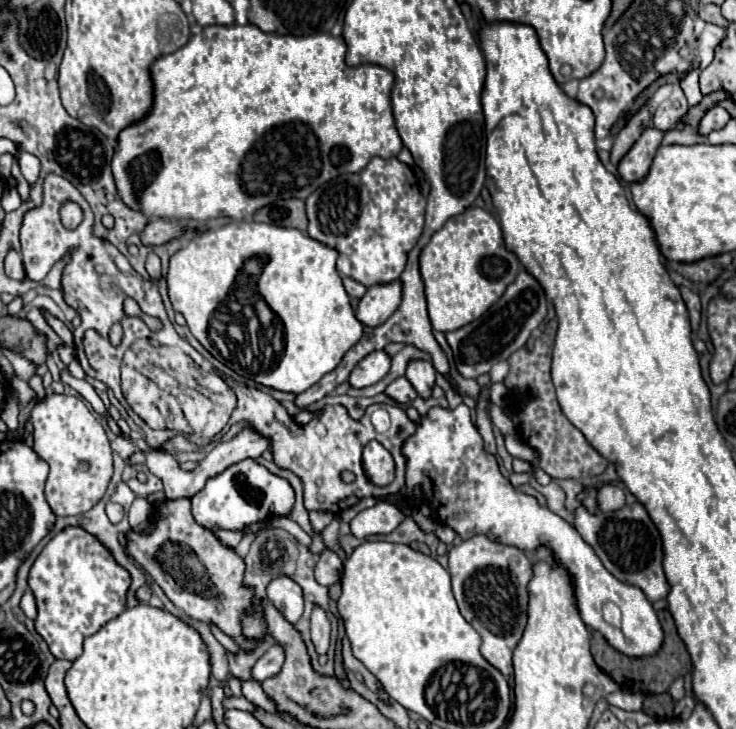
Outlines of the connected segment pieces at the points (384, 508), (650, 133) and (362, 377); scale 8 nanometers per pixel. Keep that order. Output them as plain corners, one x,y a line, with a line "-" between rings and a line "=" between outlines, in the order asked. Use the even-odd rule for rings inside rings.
377,502
373,508
359,512
351,520
351,532
357,538
367,538
375,534
391,534
403,520
405,520
405,514
395,504
=
647,128
641,138
633,144
633,148
621,158
621,162
617,164
617,174
623,178
623,182
633,184
633,182
641,182
649,168
651,168
651,160
663,140
665,132
657,130
657,128
=
385,350
371,352
357,364
357,368
353,368
349,376
349,384
353,388
365,388
377,384
389,372
389,368
391,368
391,358

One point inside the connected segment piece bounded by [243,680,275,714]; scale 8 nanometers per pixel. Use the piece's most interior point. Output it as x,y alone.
252,691

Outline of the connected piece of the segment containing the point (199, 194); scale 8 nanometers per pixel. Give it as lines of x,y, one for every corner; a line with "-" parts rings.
231,24
231,26
205,26
201,34
191,36
191,40
171,52
161,56
153,68
153,82
155,82
155,102
145,120
139,124
133,124
125,128
119,134
119,144
113,156
113,176
117,182
117,190
121,200
129,204
129,208
141,210
145,216
161,216
161,218
173,218
173,220
195,220
205,222
209,218
219,216
231,216
237,220
243,220
247,216
253,216
259,208
263,208
269,202
285,200
285,198
301,198
305,200
315,188
325,184
331,178
337,178
345,172
361,172
365,164
373,156
389,158
397,156
403,148
401,136
395,128
393,112
391,112
391,88
395,82
393,72
387,68
375,66
375,64
361,64
361,66
347,66
345,64
345,40
343,36
331,36
329,32
319,32
311,36
283,36
283,34
269,34
261,32
255,24

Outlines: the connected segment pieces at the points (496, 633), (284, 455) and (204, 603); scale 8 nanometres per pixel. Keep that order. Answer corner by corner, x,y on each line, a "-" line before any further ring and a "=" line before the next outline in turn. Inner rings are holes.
475,534
449,550
449,574
463,618
479,632
483,640
483,658
501,674
511,676
511,654
527,624
527,582
531,580
529,556
515,546
507,546
483,534
=
231,382
229,388
237,396
237,406
235,406
229,422
245,420
247,424
253,424
253,428
257,428
257,432
265,432
265,436
273,436
273,444
277,444
277,452
273,452
275,462
281,468
289,468
303,480
307,510
323,510
323,512
337,514
337,512
345,510
347,506
357,504
365,496
375,494
377,498
383,498
389,494
397,494
405,486
407,458
401,454
401,448
403,448
405,440
409,436
413,436
417,426
413,420
409,420
409,416
403,408
387,406
387,412
391,416
391,428
387,430
387,436
375,432
375,428
371,424
371,412
381,408
379,404
371,406
361,420
353,420
345,406
325,406
325,412
317,420
313,420
313,424
305,424
305,428
297,428
297,424
293,424
293,420
289,420
289,414
285,412
285,408
273,396
269,396
257,388
251,390
237,382
-
371,440
379,440
395,458
395,480
381,488
375,486
365,476
365,470
363,470
361,454
363,454
365,444
-
343,470
353,472
357,476
357,482
351,482
351,484
343,482
341,480
=
165,500
153,506
147,532
127,532
127,556
131,556
143,572
147,572
165,592
165,596
181,608
189,618
215,624
231,636
245,652
257,648
257,640
243,636
241,620
255,604
255,594
243,584
245,562
237,552
225,546
211,530
201,528
191,512
189,500

